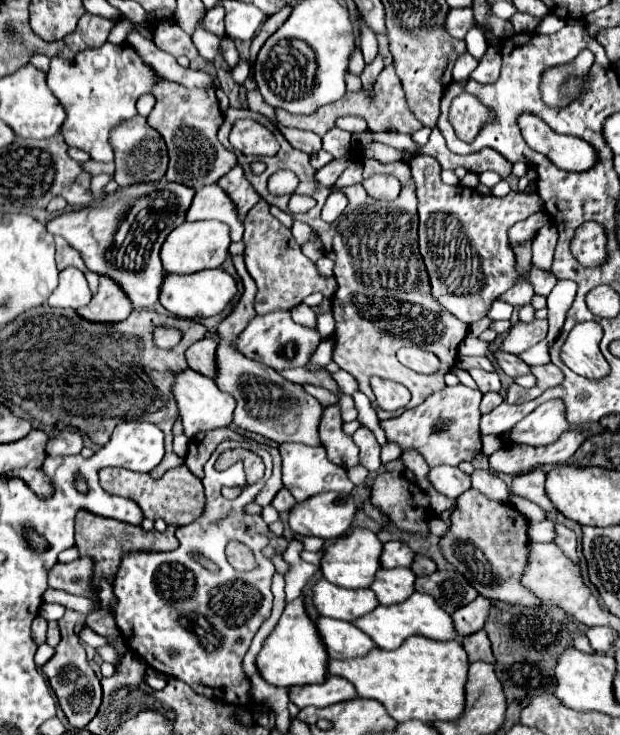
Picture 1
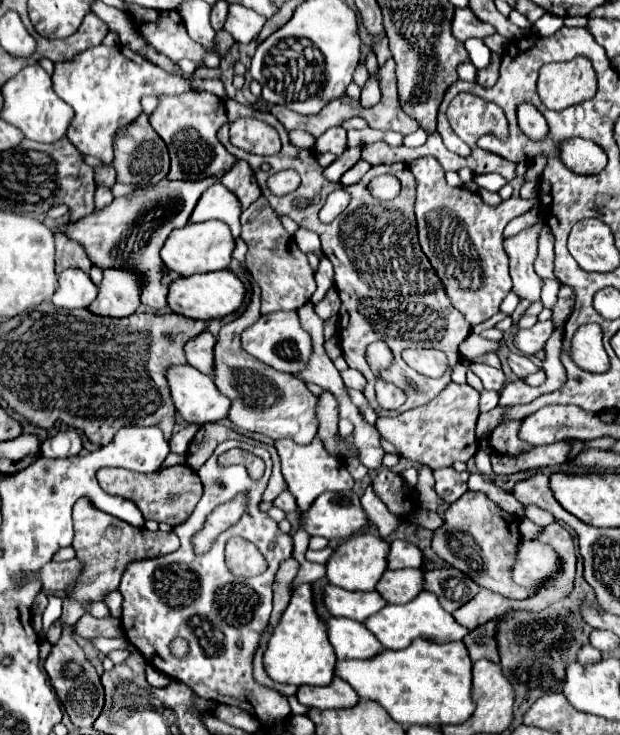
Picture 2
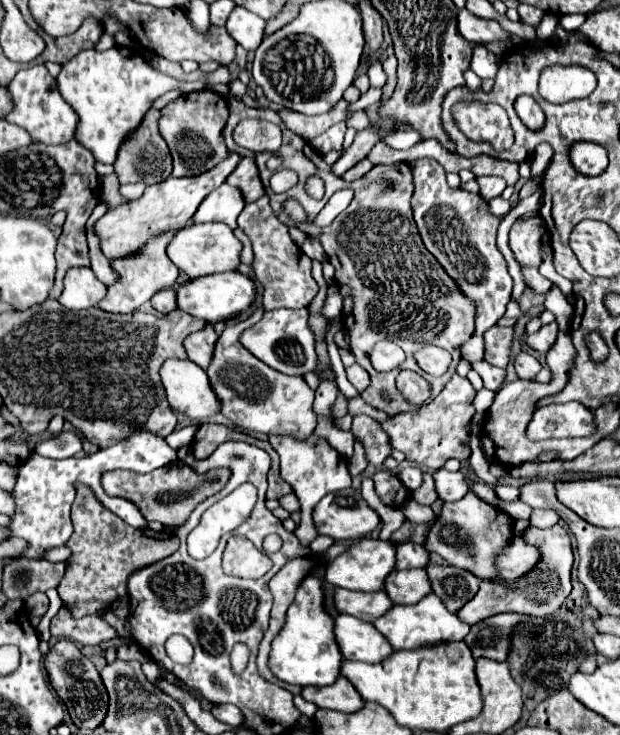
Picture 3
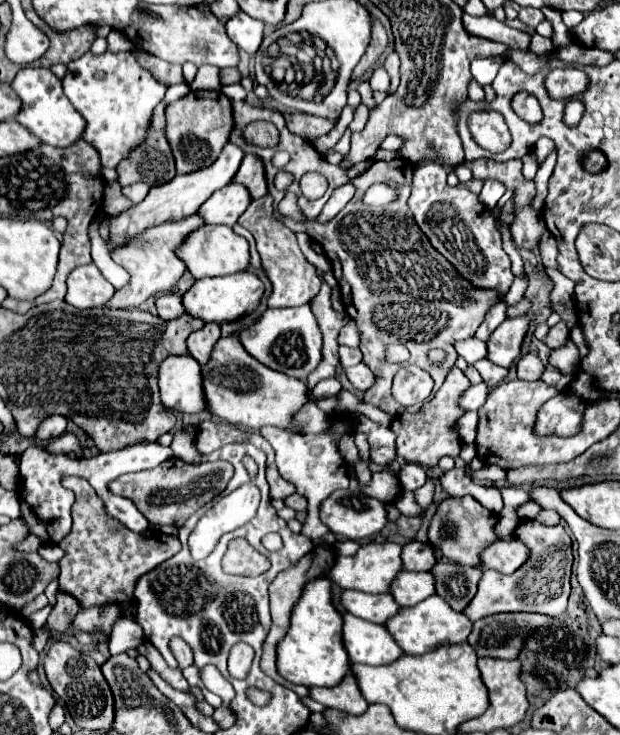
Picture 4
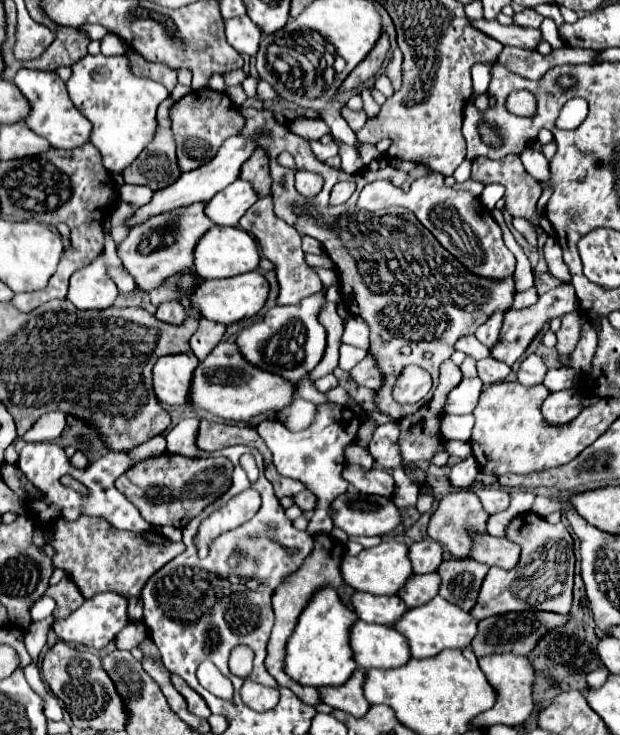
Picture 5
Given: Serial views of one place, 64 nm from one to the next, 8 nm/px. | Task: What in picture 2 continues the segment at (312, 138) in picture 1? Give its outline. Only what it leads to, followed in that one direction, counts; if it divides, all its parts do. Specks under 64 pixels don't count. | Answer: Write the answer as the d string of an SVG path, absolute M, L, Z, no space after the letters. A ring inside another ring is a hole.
M292 130L290 132L290 138L296 146L304 146L304 148L312 148L314 146L314 138L308 134L308 132L302 132L302 130Z

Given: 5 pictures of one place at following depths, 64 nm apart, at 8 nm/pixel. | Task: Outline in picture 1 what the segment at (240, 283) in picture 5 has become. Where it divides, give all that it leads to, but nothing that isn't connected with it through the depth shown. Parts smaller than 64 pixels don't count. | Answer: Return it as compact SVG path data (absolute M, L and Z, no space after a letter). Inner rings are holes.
M222 268L216 270L200 270L190 276L182 274L168 274L162 292L160 292L160 304L174 316L180 318L210 318L220 314L236 296L236 280Z

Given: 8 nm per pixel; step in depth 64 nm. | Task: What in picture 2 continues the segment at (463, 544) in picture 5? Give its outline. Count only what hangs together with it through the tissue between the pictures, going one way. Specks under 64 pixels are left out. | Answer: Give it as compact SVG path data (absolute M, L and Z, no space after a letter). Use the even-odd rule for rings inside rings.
M468 490L460 500L450 504L444 514L444 524L434 530L432 550L450 566L468 574L478 586L488 588L496 594L504 594L506 598L528 598L530 592L522 586L516 586L510 576L516 546L520 542L518 524L518 516L504 512L486 494Z

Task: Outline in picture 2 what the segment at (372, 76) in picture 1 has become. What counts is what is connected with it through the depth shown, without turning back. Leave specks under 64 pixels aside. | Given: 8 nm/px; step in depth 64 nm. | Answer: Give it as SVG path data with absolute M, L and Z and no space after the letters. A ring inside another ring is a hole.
M370 78L368 84L364 86L360 100L366 100L366 106L372 106L380 100L380 88L378 88L378 82L374 78Z

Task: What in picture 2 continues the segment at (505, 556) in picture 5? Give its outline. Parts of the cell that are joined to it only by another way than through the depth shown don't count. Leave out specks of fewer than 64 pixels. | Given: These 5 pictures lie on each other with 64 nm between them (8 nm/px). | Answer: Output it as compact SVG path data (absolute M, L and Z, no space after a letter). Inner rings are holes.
M522 540L516 552L516 562L512 566L512 580L530 592L540 588L550 574L556 572L558 558L550 546L534 540Z

